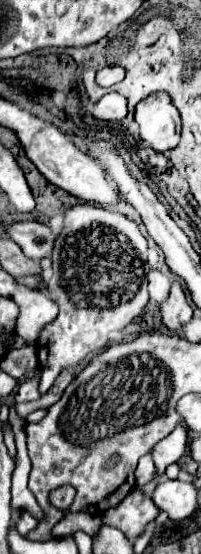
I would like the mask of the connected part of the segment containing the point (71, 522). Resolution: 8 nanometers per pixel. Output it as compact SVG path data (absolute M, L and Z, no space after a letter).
M65 513L65 517L61 519L61 525L53 527L53 535L55 537L63 537L63 535L71 535L75 531L85 531L87 535L95 537L101 527L103 527L103 521L101 521L99 515L91 515L91 513Z

